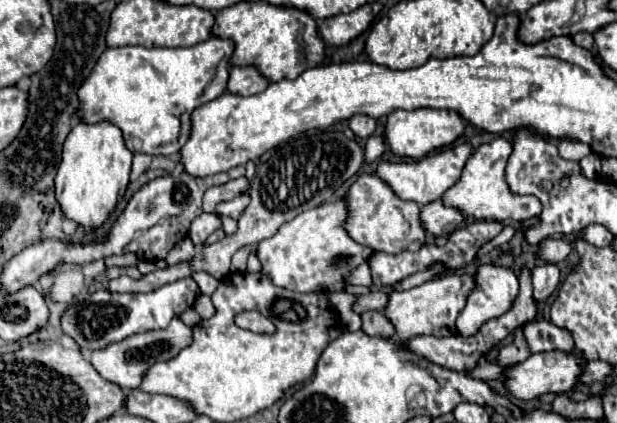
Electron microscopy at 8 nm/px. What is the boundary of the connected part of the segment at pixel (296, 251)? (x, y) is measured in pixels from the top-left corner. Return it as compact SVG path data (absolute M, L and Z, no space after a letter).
M337 199L305 211L293 221L283 223L283 227L279 227L279 231L271 239L263 239L257 245L257 257L263 265L261 271L271 277L275 285L297 293L319 291L319 287L341 291L345 287L345 277L349 275L349 271L365 263L373 255L371 247L365 247L349 237L345 229L347 217L347 199Z

